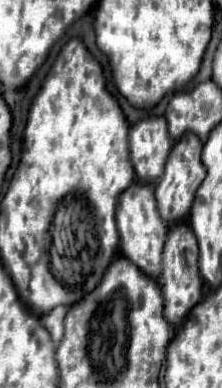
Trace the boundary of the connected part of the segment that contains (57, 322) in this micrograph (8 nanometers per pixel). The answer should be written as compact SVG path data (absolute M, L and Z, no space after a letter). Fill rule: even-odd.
M58 307L58 309L52 309L48 315L42 317L42 323L44 327L50 331L52 335L52 341L54 345L58 347L60 341L62 341L62 333L64 333L64 315L66 315L66 307Z

